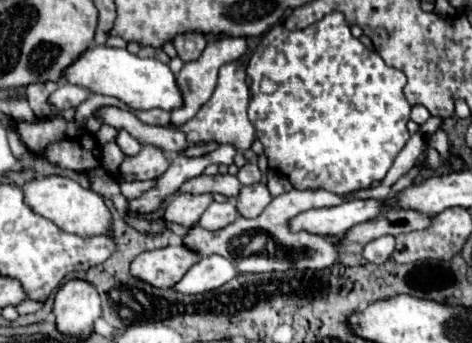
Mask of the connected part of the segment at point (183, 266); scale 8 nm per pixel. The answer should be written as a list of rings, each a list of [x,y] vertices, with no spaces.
[[[184,244],[180,246],[166,246],[160,250],[150,250],[140,254],[132,262],[132,274],[156,288],[172,288],[184,274],[200,262],[200,254],[186,248]]]

